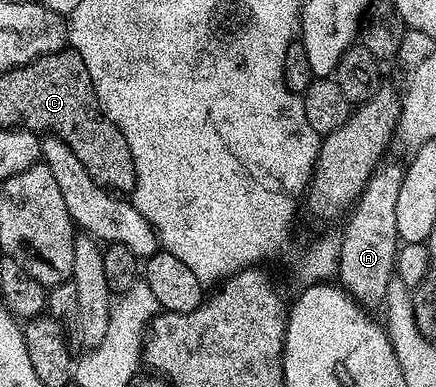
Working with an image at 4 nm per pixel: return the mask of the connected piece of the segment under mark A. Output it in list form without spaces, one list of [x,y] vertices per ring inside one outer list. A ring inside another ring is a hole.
[[[379,165],[366,182],[362,195],[345,219],[346,227],[338,242],[337,281],[351,298],[367,307],[381,307],[385,303],[386,292],[395,277],[400,247],[400,199],[404,194],[404,170],[401,165],[386,165]]]

